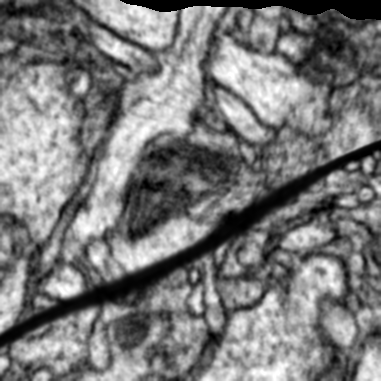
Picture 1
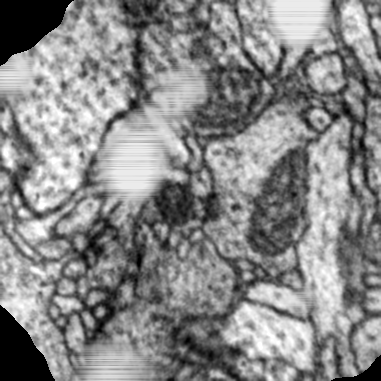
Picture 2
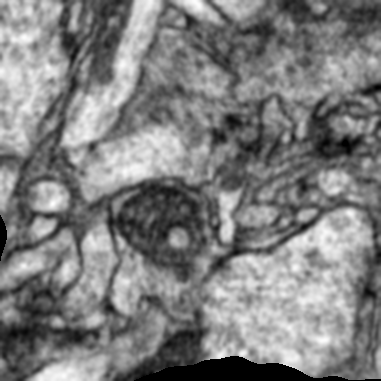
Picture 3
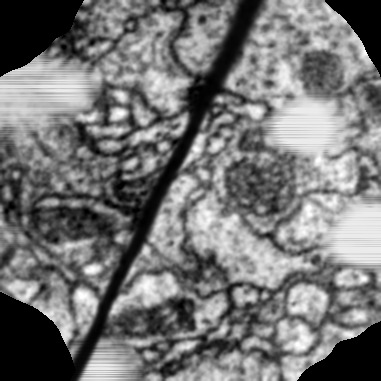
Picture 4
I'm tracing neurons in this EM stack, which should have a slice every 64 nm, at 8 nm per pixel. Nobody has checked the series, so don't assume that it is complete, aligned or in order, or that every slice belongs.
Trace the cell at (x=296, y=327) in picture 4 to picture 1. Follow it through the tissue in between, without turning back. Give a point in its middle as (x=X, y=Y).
(x=6, y=304)

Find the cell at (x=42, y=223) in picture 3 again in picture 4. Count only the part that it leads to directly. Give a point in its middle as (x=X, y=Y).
(x=353, y=276)

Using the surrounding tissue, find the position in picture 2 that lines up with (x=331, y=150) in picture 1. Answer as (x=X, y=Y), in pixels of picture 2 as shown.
(x=151, y=324)

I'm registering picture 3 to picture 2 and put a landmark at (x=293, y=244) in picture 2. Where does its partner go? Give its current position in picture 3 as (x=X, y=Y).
(x=156, y=45)

